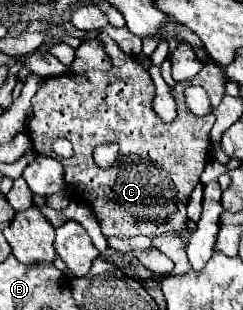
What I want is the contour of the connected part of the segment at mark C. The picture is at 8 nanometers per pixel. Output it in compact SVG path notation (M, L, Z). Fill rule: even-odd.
M101 35L101 39L103 39L103 43L105 43L107 55L111 57L113 69L107 71L107 73L103 73L103 71L87 71L87 73L81 73L81 75L77 75L77 73L63 73L63 75L57 75L57 77L47 77L45 83L41 85L41 89L39 89L39 91L33 95L33 99L31 99L33 115L31 115L31 121L29 121L29 125L27 125L27 135L31 137L33 149L35 149L39 155L55 157L55 159L59 159L59 161L63 163L63 169L65 169L65 183L75 189L75 195L77 195L79 201L85 201L85 203L93 209L93 213L97 215L97 219L99 219L99 223L101 223L101 231L103 231L105 237L111 237L111 235L115 235L115 237L135 237L135 235L155 237L155 235L163 235L163 233L169 233L169 231L179 231L179 229L183 229L185 223L187 223L187 199L189 199L191 191L195 189L195 185L199 183L199 177L201 177L201 173L203 173L203 169L205 169L205 165L207 165L207 161L209 161L209 147L211 147L211 143L209 143L209 131L211 131L211 127L213 127L213 123L215 123L215 115L213 115L213 113L209 113L209 115L205 115L205 117L197 117L197 115L193 115L193 113L189 111L189 107L185 105L185 89L187 89L189 85L199 85L199 87L203 87L203 89L207 91L207 95L209 95L211 109L215 109L215 107L221 103L223 95L225 95L225 83L219 79L219 71L215 71L215 67L203 67L191 81L177 83L175 93L173 93L173 97L175 97L175 101L177 101L177 117L175 117L175 121L171 121L171 123L163 123L163 121L157 117L157 113L153 111L155 85L153 85L153 81L151 81L151 75L141 67L141 63L139 63L133 55L123 53L123 51L119 49L119 45L117 45L111 37ZM57 139L67 139L67 141L71 141L71 145L73 145L73 155L71 155L69 159L63 159L63 157L59 157L59 155L53 151L53 143L55 143ZM105 143L117 143L117 145L119 145L119 157L117 157L117 161L115 161L115 165L113 165L111 169L101 169L101 167L97 167L95 161L93 161L93 149L95 149L97 145L105 145Z

